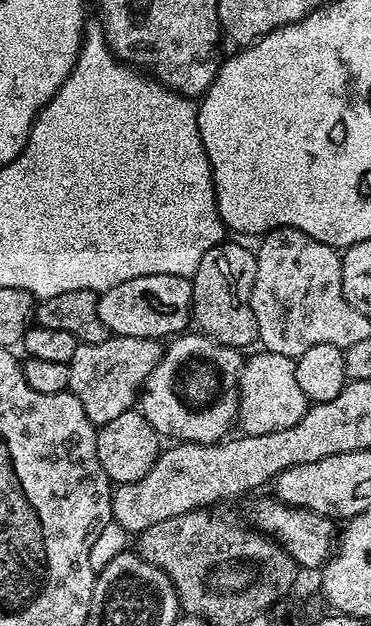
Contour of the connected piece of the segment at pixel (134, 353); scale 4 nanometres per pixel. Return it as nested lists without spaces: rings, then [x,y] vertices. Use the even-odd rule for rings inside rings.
[[[109,335],[105,343],[80,343],[69,365],[69,391],[81,399],[85,415],[96,426],[110,423],[117,415],[136,408],[147,376],[163,358],[164,346],[153,337],[116,337]]]

